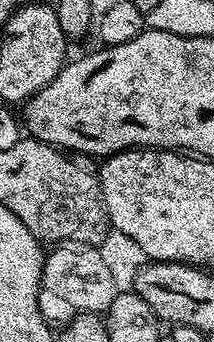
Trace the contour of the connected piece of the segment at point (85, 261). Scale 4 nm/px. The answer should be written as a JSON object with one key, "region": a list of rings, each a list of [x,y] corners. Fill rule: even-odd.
{"region":[[[60,244],[46,253],[39,284],[39,312],[43,312],[46,322],[64,324],[76,314],[104,315],[118,292],[119,287],[112,279],[98,247]]]}

